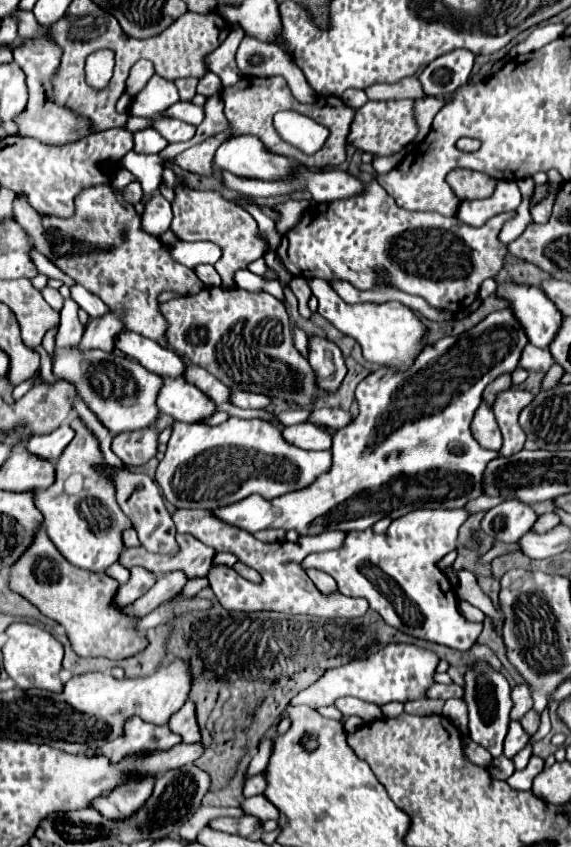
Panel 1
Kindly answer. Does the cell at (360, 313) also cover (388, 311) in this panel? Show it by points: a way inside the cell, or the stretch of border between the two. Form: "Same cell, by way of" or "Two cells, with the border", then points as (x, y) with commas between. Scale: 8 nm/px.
Same cell, by way of (368, 321)

